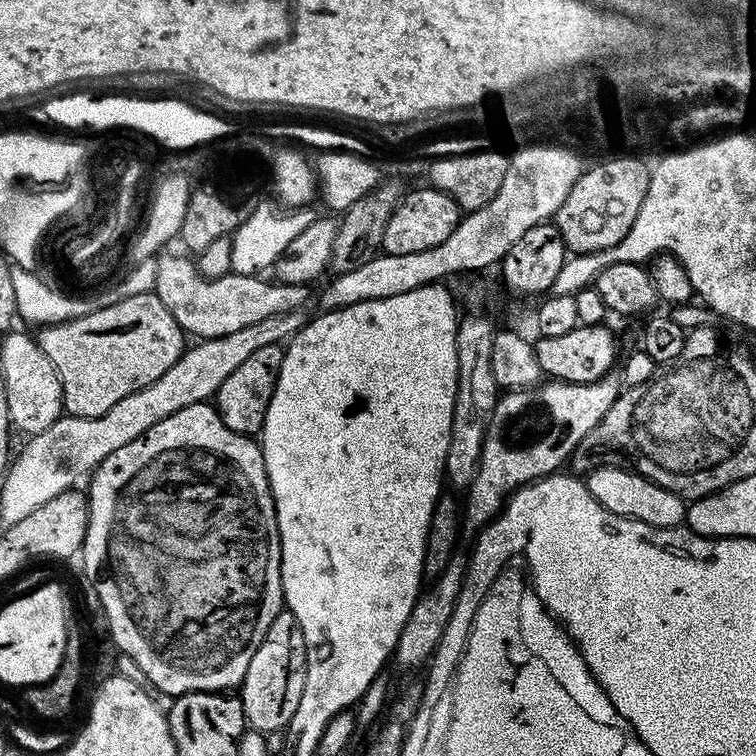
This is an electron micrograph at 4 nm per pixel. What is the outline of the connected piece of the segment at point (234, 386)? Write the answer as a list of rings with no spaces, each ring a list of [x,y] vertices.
[[[271,344],[254,350],[235,370],[227,376],[226,382],[216,392],[214,407],[219,412],[222,422],[243,436],[255,437],[263,433],[266,422],[266,410],[274,398],[276,383],[282,370],[286,348],[284,344]]]

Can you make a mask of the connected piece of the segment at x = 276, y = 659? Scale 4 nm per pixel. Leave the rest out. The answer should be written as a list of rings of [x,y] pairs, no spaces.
[[[282,610],[274,622],[270,622],[270,630],[266,630],[266,638],[258,646],[254,658],[250,658],[244,682],[238,689],[249,729],[269,734],[288,727],[290,718],[294,718],[294,710],[298,710],[298,702],[302,702],[307,665],[308,651],[302,638],[302,626],[298,626],[298,618],[294,618],[292,612]]]

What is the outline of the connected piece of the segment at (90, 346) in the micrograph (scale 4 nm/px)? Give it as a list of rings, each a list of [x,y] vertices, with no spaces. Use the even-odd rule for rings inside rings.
[[[155,291],[136,292],[125,300],[105,303],[104,308],[93,307],[91,312],[78,316],[75,320],[61,322],[39,329],[38,343],[40,349],[54,362],[54,370],[58,370],[58,378],[62,382],[62,398],[67,415],[78,418],[98,418],[110,410],[122,398],[150,386],[150,382],[158,382],[174,362],[186,350],[186,333],[178,326],[174,314],[162,306]]]

